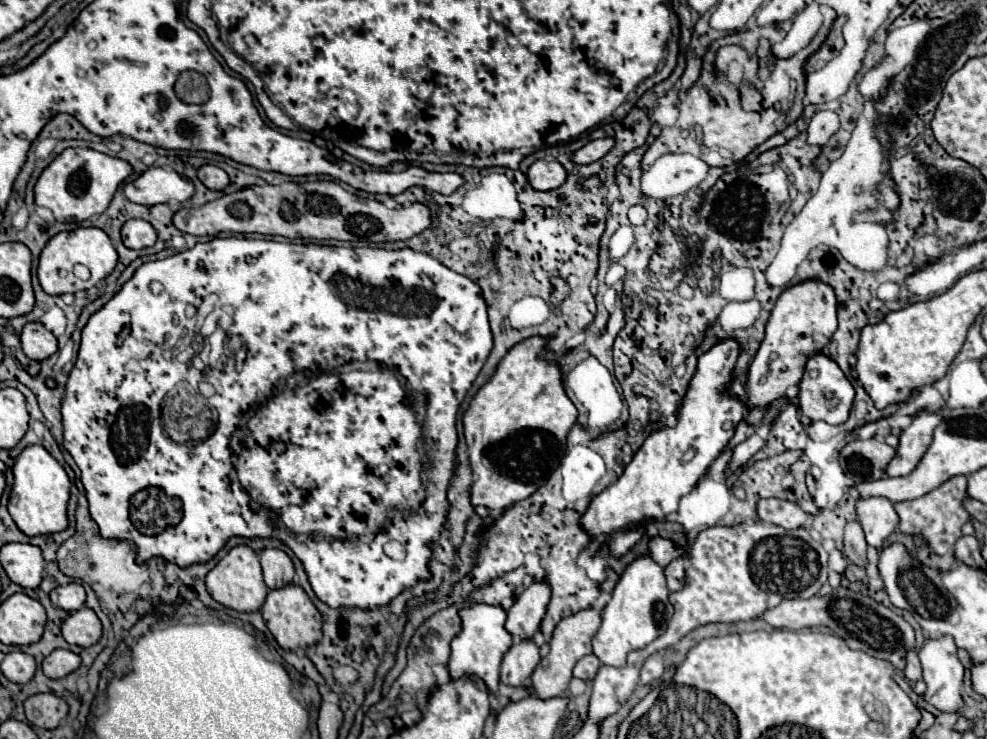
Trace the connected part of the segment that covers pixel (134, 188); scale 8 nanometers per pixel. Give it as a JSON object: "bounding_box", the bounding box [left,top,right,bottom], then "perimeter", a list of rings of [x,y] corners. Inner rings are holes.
{"bounding_box":[125,166,193,206],"perimeter":[[[159,166],[147,168],[135,182],[125,184],[125,196],[143,206],[155,206],[163,202],[185,202],[193,196],[193,184],[183,180],[177,172]]]}

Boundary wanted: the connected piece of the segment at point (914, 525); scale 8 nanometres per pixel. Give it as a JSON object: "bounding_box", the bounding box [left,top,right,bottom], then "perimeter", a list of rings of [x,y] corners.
{"bounding_box":[895,476,971,554],"perimeter":[[[955,476],[921,498],[915,498],[909,502],[897,502],[895,510],[901,520],[899,530],[905,534],[921,534],[929,542],[931,550],[937,554],[953,552],[955,542],[961,538],[963,524],[971,520],[969,512],[961,504],[963,496],[967,496],[967,480],[965,476]]]}

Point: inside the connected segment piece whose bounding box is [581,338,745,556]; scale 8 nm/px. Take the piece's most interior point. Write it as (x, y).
(654, 481)

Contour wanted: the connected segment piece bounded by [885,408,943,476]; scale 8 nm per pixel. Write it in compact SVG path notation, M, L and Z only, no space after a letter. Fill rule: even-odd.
M923 408L913 416L913 422L899 436L897 454L885 470L887 476L905 476L919 464L931 444L931 436L939 420L943 420L941 412L929 408Z

